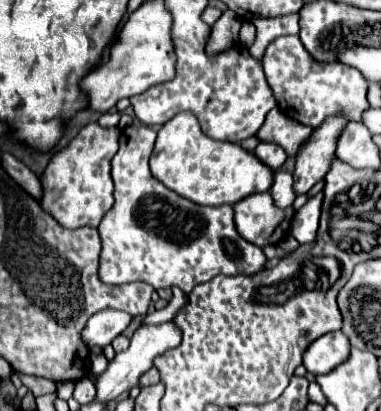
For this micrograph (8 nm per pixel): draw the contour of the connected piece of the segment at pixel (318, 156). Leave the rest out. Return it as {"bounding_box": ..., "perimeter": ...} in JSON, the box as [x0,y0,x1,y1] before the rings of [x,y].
{"bounding_box":[295,117,347,195],"perimeter":[[[329,117],[319,129],[313,131],[311,141],[303,143],[301,151],[297,153],[295,163],[295,195],[307,193],[315,183],[319,183],[325,173],[329,171],[331,159],[335,157],[335,143],[343,125],[347,121],[343,117]]]}

